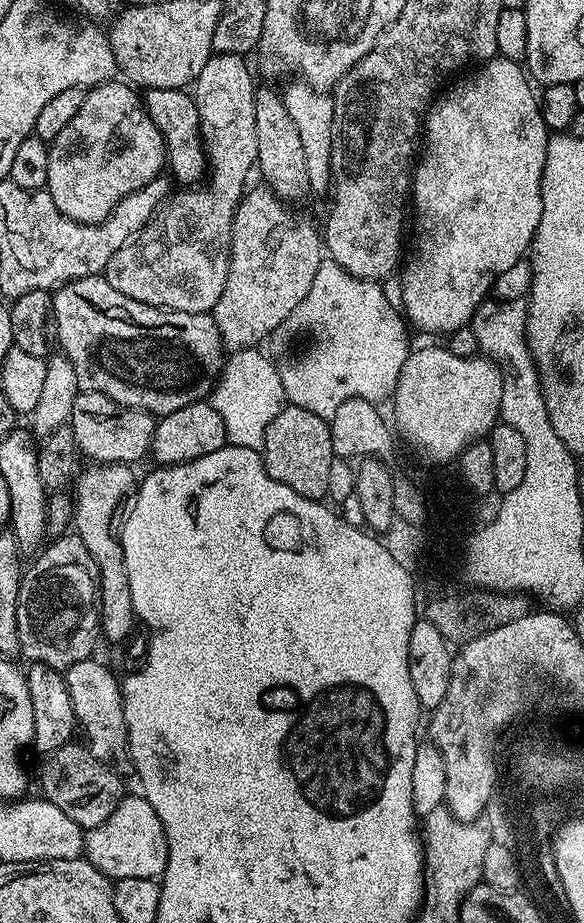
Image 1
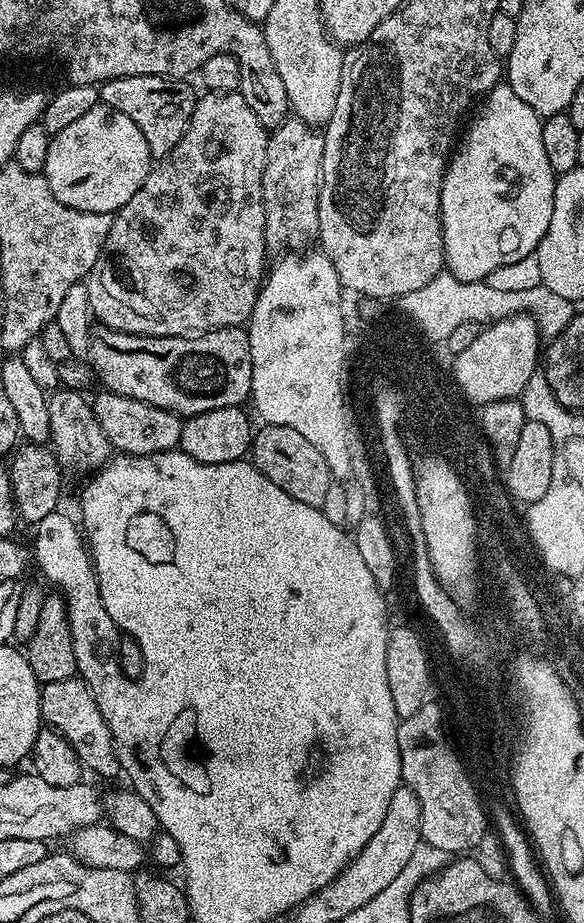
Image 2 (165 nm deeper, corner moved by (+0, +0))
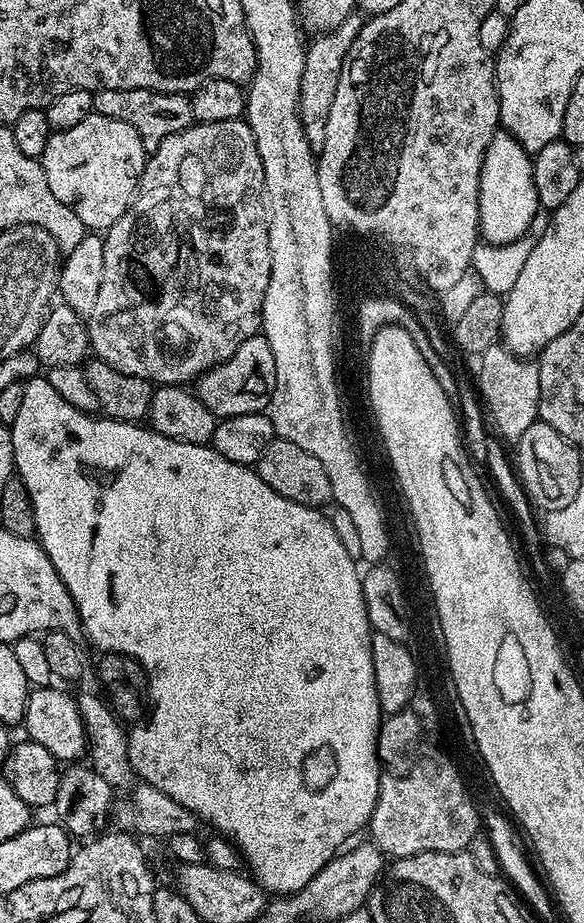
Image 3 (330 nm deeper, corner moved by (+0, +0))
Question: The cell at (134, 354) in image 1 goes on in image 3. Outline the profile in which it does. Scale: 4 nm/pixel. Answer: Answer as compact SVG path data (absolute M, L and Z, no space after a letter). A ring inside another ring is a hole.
M263 334L246 338L226 362L214 366L205 372L199 380L195 381L194 391L196 397L218 418L225 416L241 416L264 412L274 394L274 350L270 350L270 342L266 342Z

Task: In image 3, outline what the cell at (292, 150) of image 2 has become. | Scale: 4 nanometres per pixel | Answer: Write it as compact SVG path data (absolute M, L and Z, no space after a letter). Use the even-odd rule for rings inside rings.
M359 15L348 16L344 22L334 26L329 32L323 32L316 40L307 45L302 68L302 86L300 87L300 121L304 127L304 135L313 146L323 145L326 138L326 122L330 118L330 106L334 106L334 94L338 94L338 78L342 74L342 66L346 62L346 54L350 54L350 46L358 38L360 25Z

